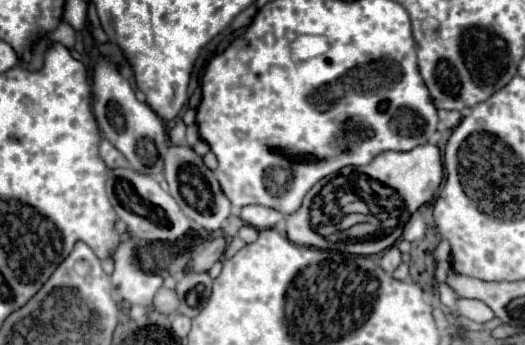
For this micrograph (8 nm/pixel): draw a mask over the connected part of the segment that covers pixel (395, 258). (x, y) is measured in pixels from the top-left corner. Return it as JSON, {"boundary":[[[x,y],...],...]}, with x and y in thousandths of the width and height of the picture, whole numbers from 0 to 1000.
{"boundary":[[[741,716],[737,728],[730,728],[730,739],[726,739],[726,774],[737,791],[752,786],[760,774],[760,762],[764,762],[764,733],[760,733],[756,716]]]}

